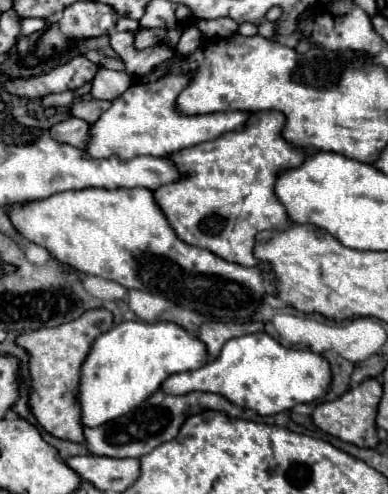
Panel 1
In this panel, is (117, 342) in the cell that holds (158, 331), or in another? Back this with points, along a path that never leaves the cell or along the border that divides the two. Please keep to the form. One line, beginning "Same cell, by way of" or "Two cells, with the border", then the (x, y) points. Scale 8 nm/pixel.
Same cell, by way of (149, 350)

